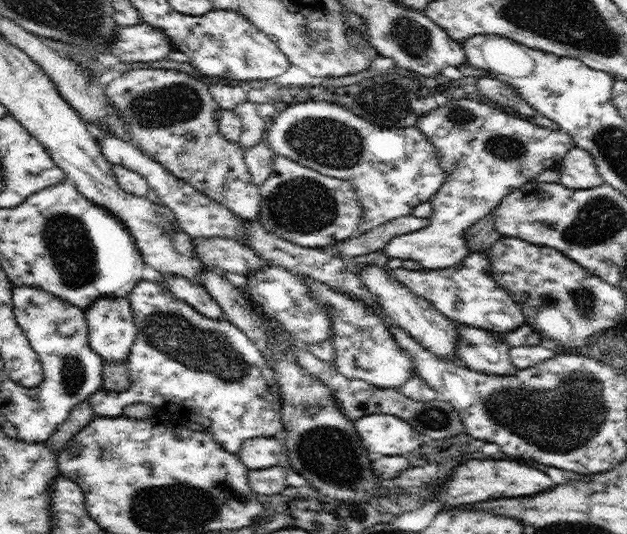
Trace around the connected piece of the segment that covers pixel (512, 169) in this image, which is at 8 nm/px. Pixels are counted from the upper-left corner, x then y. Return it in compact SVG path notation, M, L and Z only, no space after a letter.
M461 98L450 100L443 107L435 108L419 119L417 128L440 154L439 164L447 174L447 181L429 202L434 206L429 223L417 232L400 234L382 250L387 258L416 260L422 268L449 268L462 261L471 251L465 244L464 232L480 218L491 215L495 207L516 188L535 179L537 175L559 166L562 158L575 147L571 136L563 130L550 130L534 124L532 120L501 112L486 101Z

